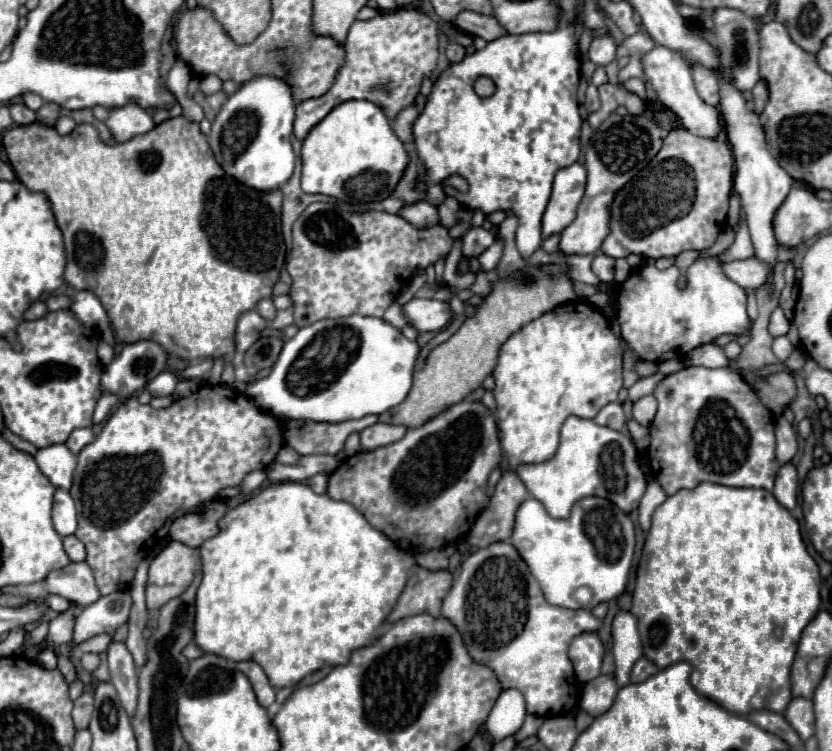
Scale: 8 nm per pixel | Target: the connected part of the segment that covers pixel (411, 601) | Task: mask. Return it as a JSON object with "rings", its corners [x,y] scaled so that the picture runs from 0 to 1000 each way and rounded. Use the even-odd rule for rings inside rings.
{"rings":[[[501,756],[489,772],[484,791],[480,794],[463,831],[472,831],[482,823],[499,820],[499,818],[530,820],[530,804],[542,783],[542,775],[544,767],[537,759],[516,762],[511,756]]]}

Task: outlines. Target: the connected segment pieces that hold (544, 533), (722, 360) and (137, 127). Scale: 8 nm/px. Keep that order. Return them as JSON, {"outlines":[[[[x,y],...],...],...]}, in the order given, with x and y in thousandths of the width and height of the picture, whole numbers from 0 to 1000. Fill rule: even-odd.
{"outlines":[[[[636,663],[621,676],[614,724],[645,767],[660,804],[698,810],[689,791],[703,780],[710,786],[710,799],[701,810],[713,810],[749,791],[763,732],[763,708],[758,690],[727,663],[698,663],[679,692],[660,687],[648,666]]],[[[845,458],[843,463],[835,463],[833,469],[828,469],[828,474],[821,479],[823,487],[847,487],[847,490],[871,490],[879,487],[869,461],[864,458]]],[[[160,136],[124,149],[121,160],[129,165],[129,170],[141,184],[141,189],[153,189],[155,184],[165,178],[174,178],[186,168],[179,146]]]]}

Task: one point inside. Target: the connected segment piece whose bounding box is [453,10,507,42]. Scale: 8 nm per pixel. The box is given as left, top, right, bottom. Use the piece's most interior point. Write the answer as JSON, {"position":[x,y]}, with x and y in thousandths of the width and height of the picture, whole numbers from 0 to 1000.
{"position":[583,35]}

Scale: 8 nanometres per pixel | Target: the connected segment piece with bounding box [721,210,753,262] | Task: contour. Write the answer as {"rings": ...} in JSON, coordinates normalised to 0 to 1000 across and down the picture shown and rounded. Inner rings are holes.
{"rings":[[[891,280],[891,288],[888,288],[888,304],[886,304],[883,320],[881,320],[881,325],[869,336],[867,349],[895,346],[895,344],[905,344],[905,325],[903,325],[903,317],[900,317],[895,285],[893,285],[893,280]]]}

